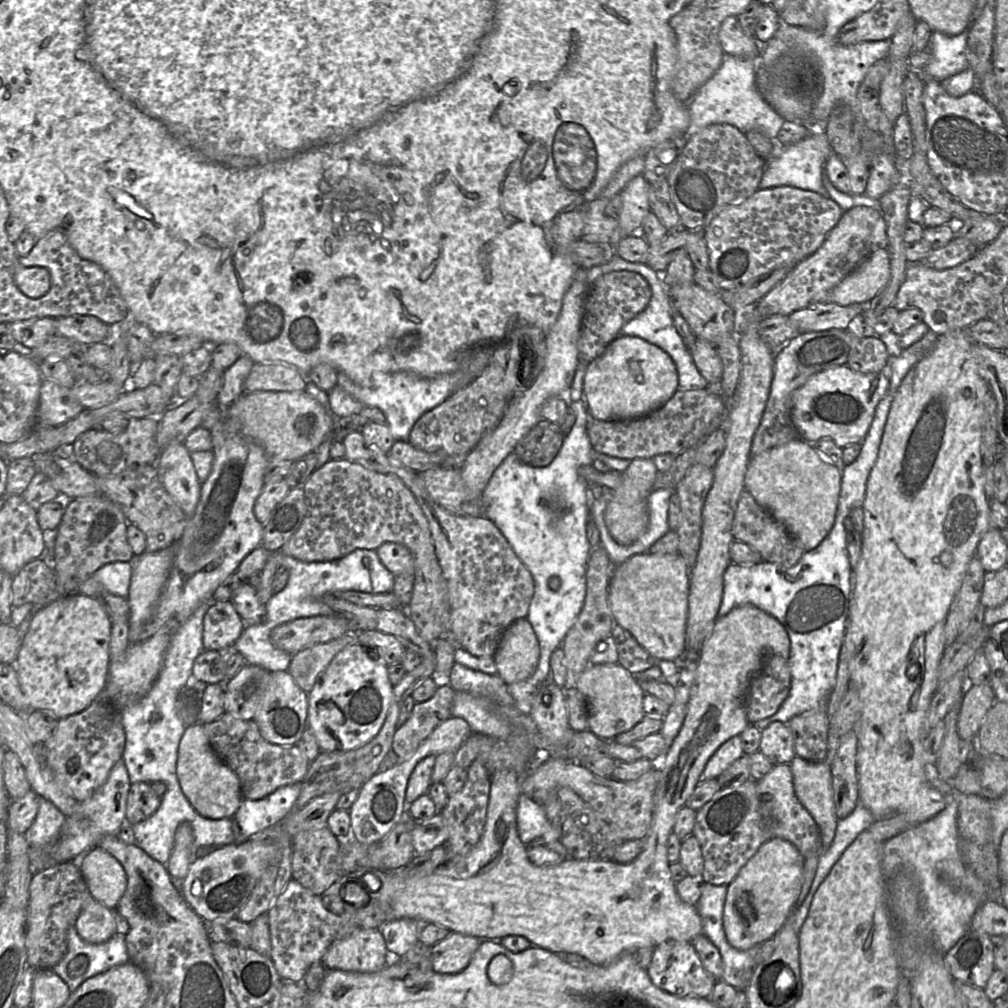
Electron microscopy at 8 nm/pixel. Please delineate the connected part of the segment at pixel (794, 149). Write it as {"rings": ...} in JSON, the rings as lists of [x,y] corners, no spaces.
{"rings":[[[809,124],[806,126],[811,134],[801,141],[781,147],[781,154],[766,161],[758,190],[768,189],[777,186],[793,186],[803,190],[809,190],[825,198],[829,193],[822,183],[822,172],[828,157],[833,153],[829,140],[825,134],[822,124]]]}

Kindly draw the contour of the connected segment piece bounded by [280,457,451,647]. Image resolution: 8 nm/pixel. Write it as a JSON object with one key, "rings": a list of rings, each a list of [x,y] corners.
{"rings":[[[346,459],[328,460],[316,468],[302,486],[305,514],[297,531],[281,547],[280,552],[303,562],[340,559],[357,549],[376,550],[385,542],[398,543],[409,549],[414,560],[414,586],[406,609],[419,636],[433,643],[450,631],[451,607],[447,582],[437,560],[427,519],[411,491],[394,475],[369,470]]]}

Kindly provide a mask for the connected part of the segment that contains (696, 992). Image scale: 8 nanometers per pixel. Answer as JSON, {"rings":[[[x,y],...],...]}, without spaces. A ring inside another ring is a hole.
{"rings":[[[666,941],[654,948],[647,973],[659,989],[679,997],[709,998],[717,980],[704,968],[690,942]]]}

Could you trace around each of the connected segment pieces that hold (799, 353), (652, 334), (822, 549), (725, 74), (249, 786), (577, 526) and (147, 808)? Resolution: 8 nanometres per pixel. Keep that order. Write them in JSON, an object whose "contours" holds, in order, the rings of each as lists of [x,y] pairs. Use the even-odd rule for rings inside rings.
{"contours":[[[[836,328],[799,333],[777,354],[770,395],[761,423],[752,440],[751,457],[800,438],[799,432],[791,419],[792,394],[812,375],[832,367],[846,365],[855,337],[856,335],[850,329]]],[[[615,255],[607,263],[588,269],[588,282],[595,278],[613,271],[630,271],[641,275],[651,289],[651,299],[647,307],[635,318],[628,321],[620,330],[619,336],[635,336],[655,345],[665,351],[673,360],[678,374],[678,390],[689,391],[706,388],[707,380],[700,374],[689,349],[684,345],[681,336],[678,334],[673,318],[674,311],[671,299],[668,295],[667,286],[663,280],[662,273],[658,273],[644,263],[628,262]]],[[[931,329],[917,342],[904,349],[897,357],[888,359],[891,371],[889,389],[878,403],[872,423],[862,441],[861,451],[854,462],[841,471],[841,487],[833,527],[821,544],[803,554],[791,567],[762,561],[757,564],[731,563],[723,574],[723,594],[717,617],[723,617],[732,609],[753,605],[773,616],[785,628],[789,641],[788,663],[791,674],[787,698],[772,715],[752,724],[762,730],[771,722],[787,723],[792,717],[827,705],[835,685],[840,649],[847,627],[852,591],[853,570],[847,554],[844,520],[853,508],[862,507],[867,481],[878,457],[886,421],[894,395],[909,370],[935,347],[937,335]]],[[[724,53],[716,73],[700,87],[691,102],[685,101],[690,115],[688,136],[712,124],[729,124],[744,134],[756,130],[770,139],[776,139],[785,120],[758,93],[755,86],[756,66],[756,60]]],[[[224,712],[216,720],[202,724],[213,751],[237,775],[244,799],[259,800],[276,789],[301,783],[310,762],[296,746],[280,746],[266,741],[254,719],[245,720]]],[[[583,399],[569,401],[569,406],[574,412],[576,420],[571,431],[564,435],[562,446],[554,460],[548,466],[538,468],[527,465],[514,452],[510,453],[494,471],[482,493],[483,516],[497,526],[534,579],[534,594],[526,619],[531,624],[540,647],[540,656],[535,672],[541,663],[541,657],[545,657],[545,672],[547,672],[548,678],[551,673],[551,654],[561,646],[567,632],[578,618],[586,597],[586,572],[592,550],[587,537],[591,494],[587,490],[587,484],[579,475],[579,468],[591,465],[594,460],[599,460],[611,470],[622,473],[631,463],[631,460],[628,459],[596,452],[591,446],[587,432],[588,409],[586,404]],[[553,576],[560,579],[557,590],[551,589],[548,585],[549,579]]],[[[148,782],[131,784],[126,802],[125,820],[131,825],[143,821],[154,814],[161,804]]]]}

